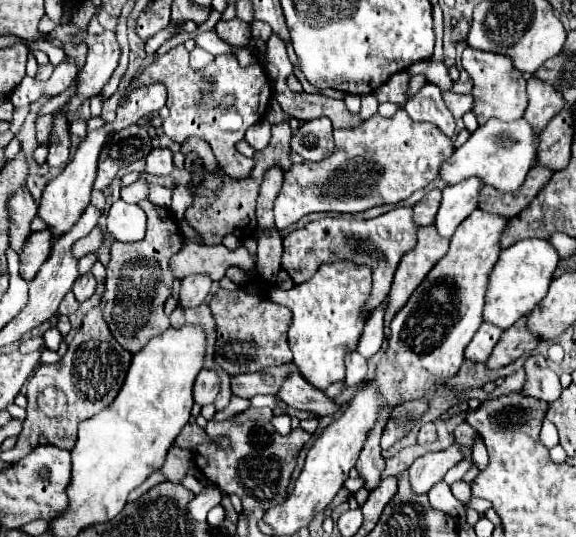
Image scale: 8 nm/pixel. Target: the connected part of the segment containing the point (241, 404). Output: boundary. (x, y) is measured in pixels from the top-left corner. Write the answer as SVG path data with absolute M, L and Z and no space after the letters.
M232 396L228 406L224 410L217 412L214 415L213 419L225 420L234 416L237 413L245 411L249 407L250 407L250 400Z

